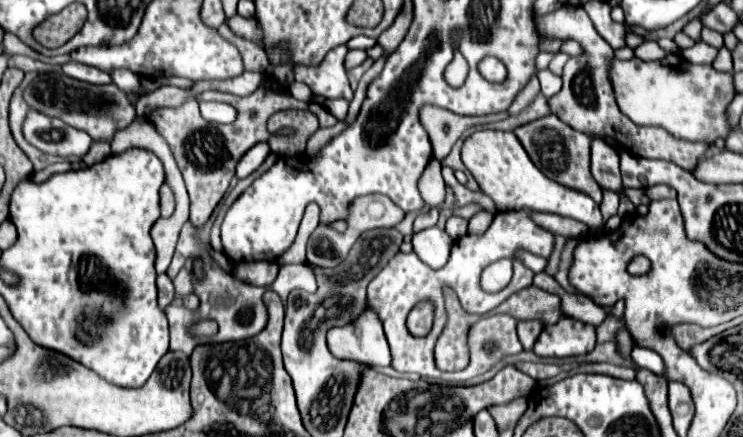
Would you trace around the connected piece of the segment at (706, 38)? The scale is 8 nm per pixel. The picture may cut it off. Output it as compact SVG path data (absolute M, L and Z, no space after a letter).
M704 27L704 29L702 29L702 33L700 33L700 41L708 43L708 45L712 45L712 47L716 47L716 49L724 45L722 35L720 35L720 33L716 33L716 31L712 31L712 29L708 29L708 27Z

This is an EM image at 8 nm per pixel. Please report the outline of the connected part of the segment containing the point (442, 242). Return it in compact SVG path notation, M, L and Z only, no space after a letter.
M428 227L424 231L414 233L412 245L414 245L416 255L426 265L430 265L432 269L440 269L448 261L452 239L450 239L450 235L446 231L438 229L438 227Z

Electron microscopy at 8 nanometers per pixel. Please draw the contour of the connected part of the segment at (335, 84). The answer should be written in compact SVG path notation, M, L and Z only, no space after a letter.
M340 45L332 49L320 67L296 67L296 81L306 83L314 95L324 95L326 99L346 99L352 101L352 89L344 69L346 47Z

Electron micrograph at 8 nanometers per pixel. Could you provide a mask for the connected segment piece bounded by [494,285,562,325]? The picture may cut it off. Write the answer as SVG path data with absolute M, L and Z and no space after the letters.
M526 287L506 299L494 313L508 313L514 319L540 319L544 325L556 323L562 317L560 297L546 293L538 287Z

